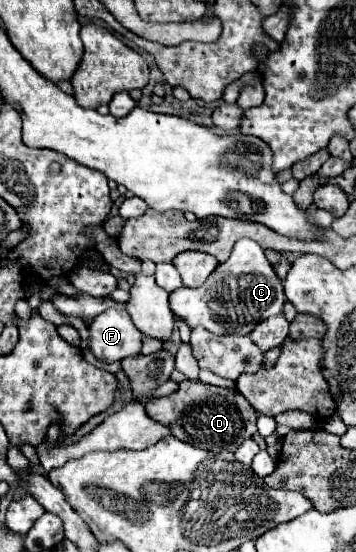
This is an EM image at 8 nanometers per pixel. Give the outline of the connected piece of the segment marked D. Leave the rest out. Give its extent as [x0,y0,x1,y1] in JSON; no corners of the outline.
[145,381,257,453]

